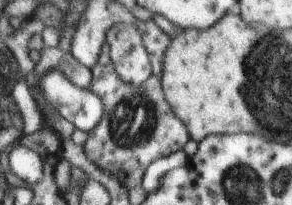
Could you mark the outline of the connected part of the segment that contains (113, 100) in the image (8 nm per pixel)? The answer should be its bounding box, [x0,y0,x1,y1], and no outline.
[85,19,191,189]

